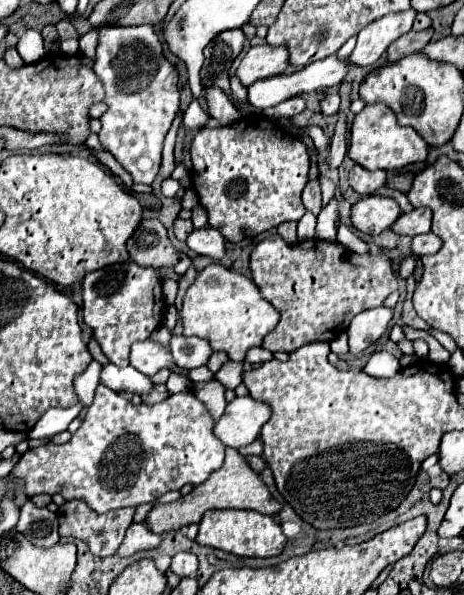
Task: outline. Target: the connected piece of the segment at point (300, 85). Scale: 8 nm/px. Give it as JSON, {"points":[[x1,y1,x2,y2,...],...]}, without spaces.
{"points":[[331,55,327,59,321,59,321,61,315,61,307,67,303,67,301,71,297,73,291,73,291,75,275,75,275,77,267,77,267,79,259,79,255,81,251,87,247,88,247,101,257,107,257,109,269,109,269,107,275,107,279,105,281,101,287,101,291,97,297,97,301,93,309,93,309,91,321,91,325,87,333,87,333,85,339,85,345,77,345,73,351,69,351,61,349,59,337,59,337,55]]}

